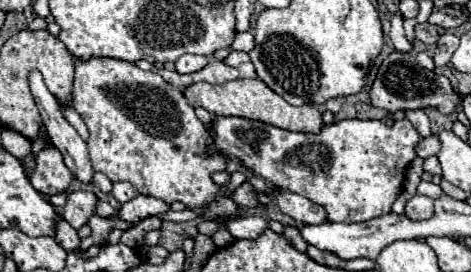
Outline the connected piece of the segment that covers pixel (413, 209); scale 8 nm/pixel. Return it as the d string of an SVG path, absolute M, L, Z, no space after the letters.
M414 195L414 197L406 203L406 217L414 219L414 221L430 219L432 213L434 213L434 201L432 201L430 197Z

